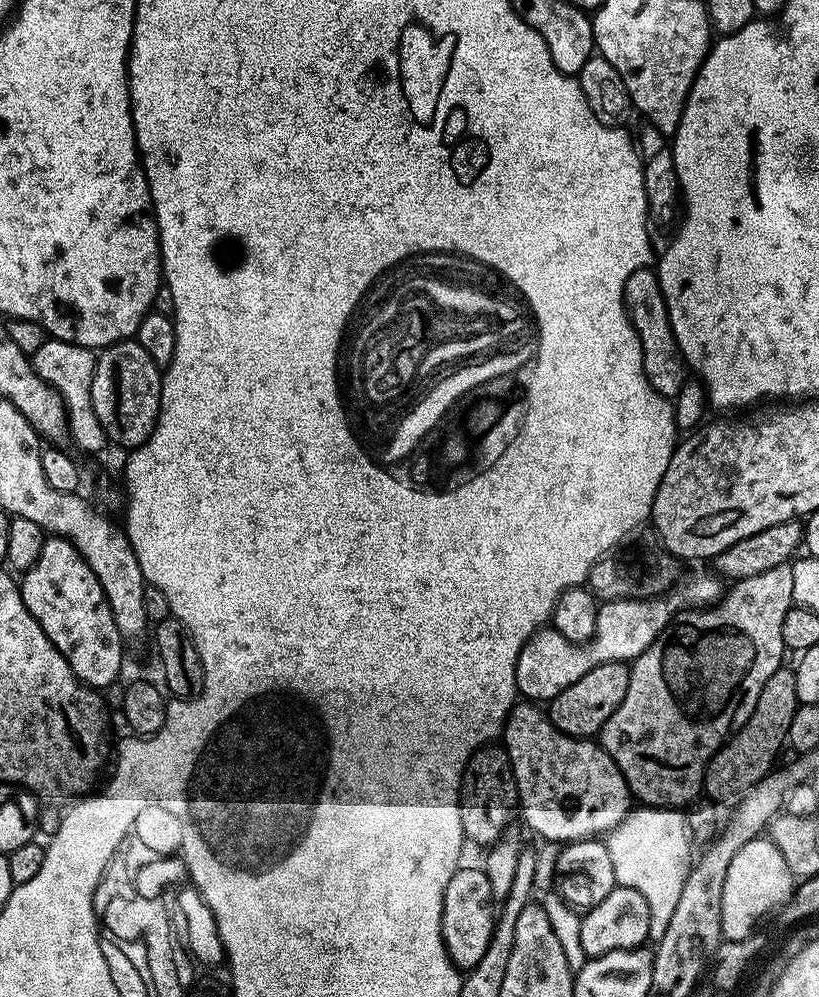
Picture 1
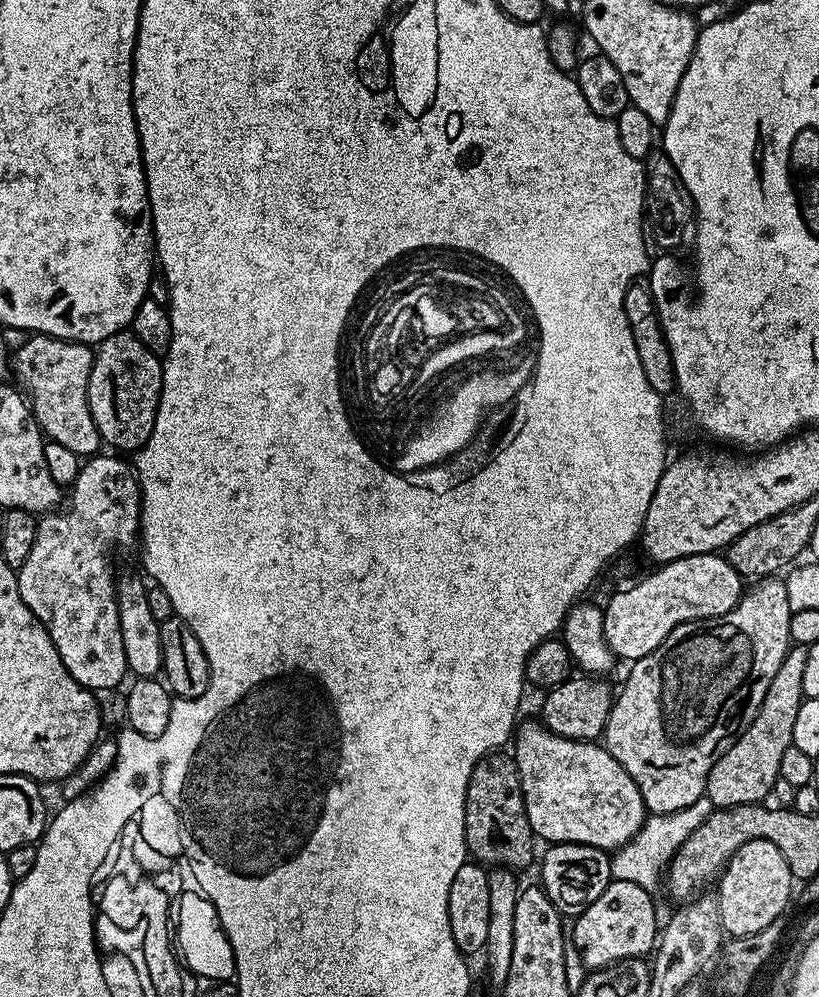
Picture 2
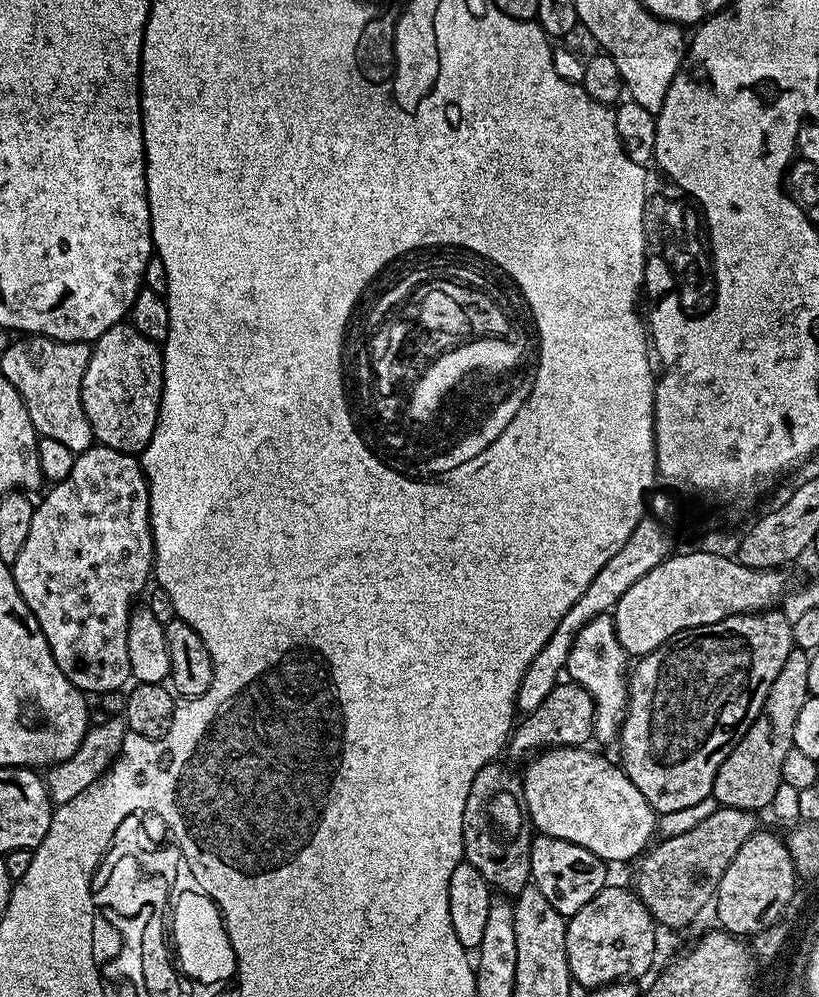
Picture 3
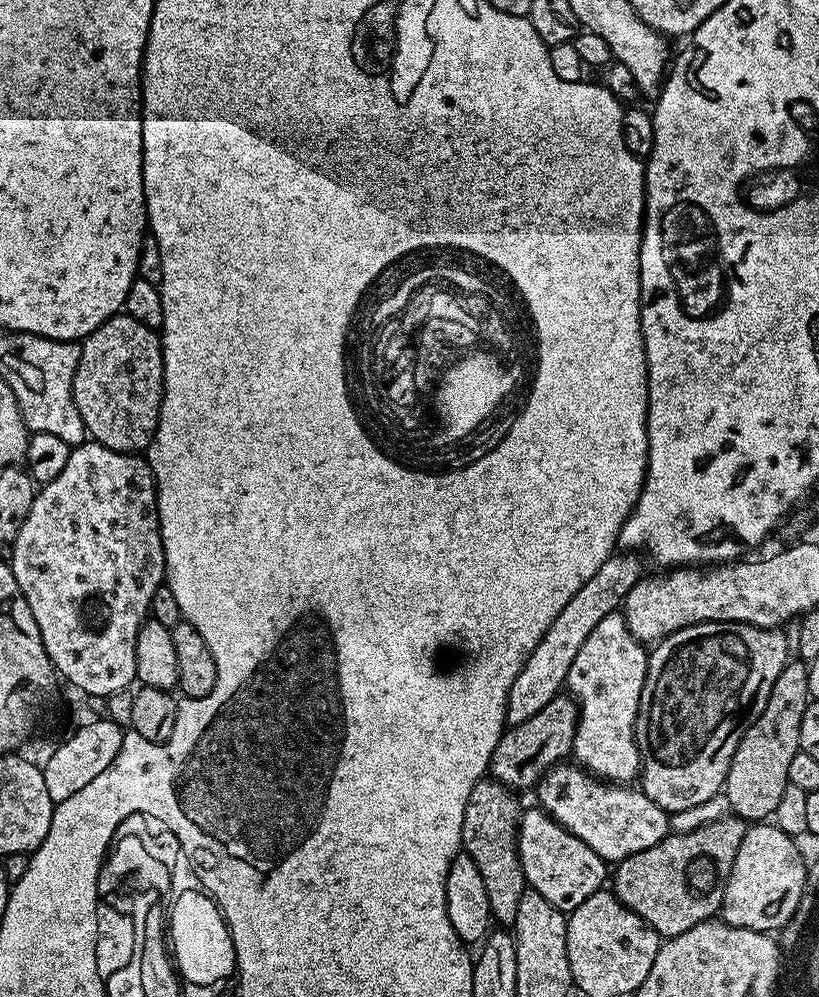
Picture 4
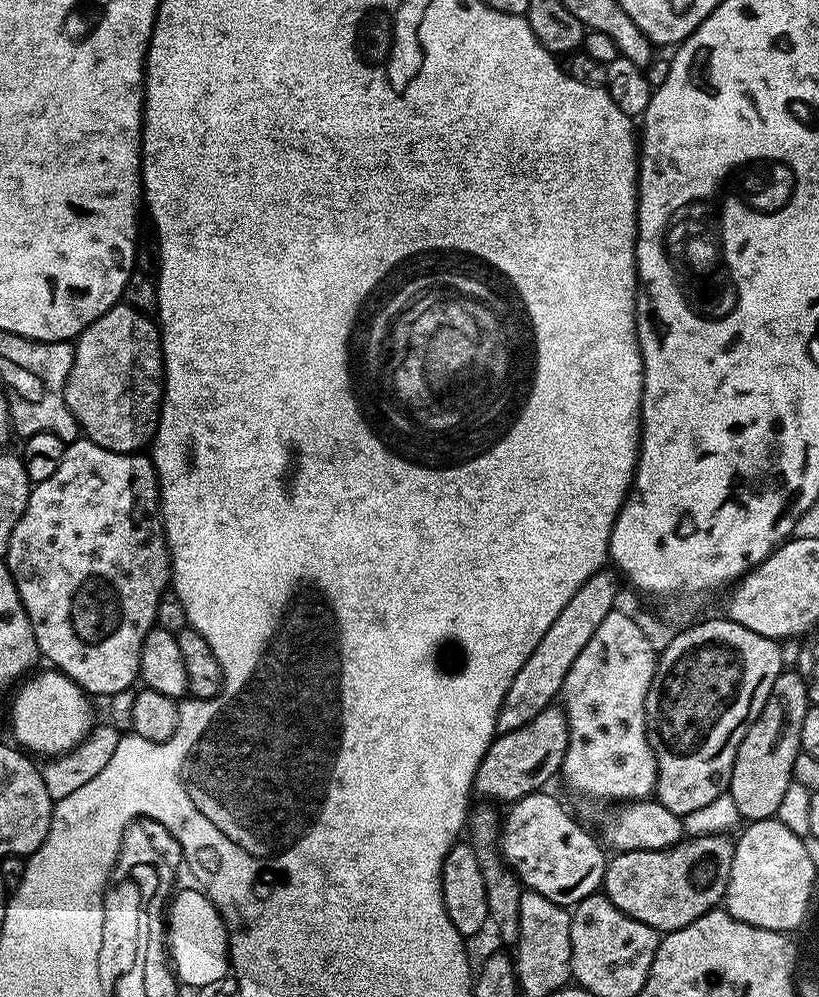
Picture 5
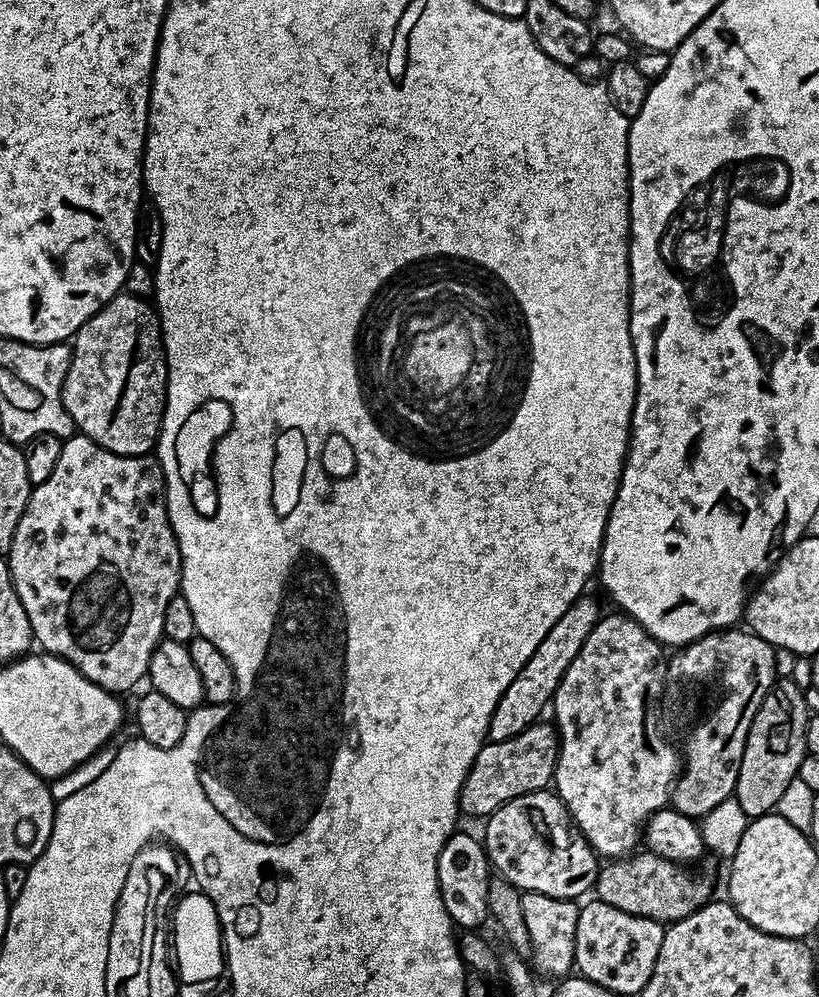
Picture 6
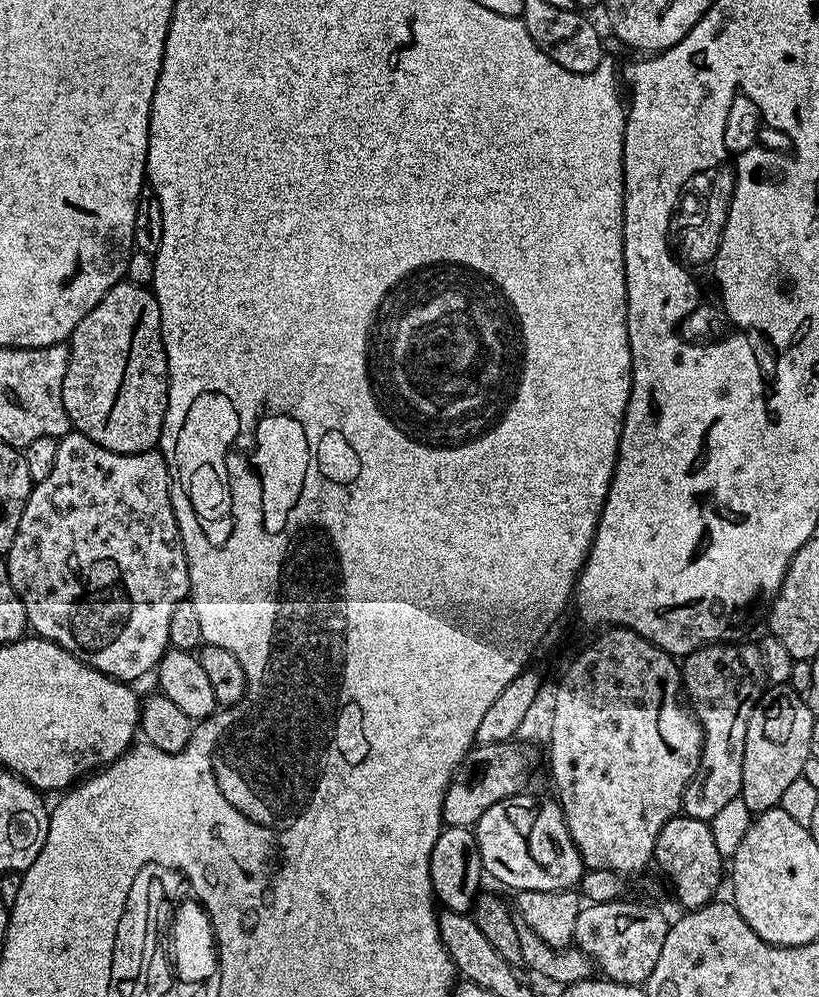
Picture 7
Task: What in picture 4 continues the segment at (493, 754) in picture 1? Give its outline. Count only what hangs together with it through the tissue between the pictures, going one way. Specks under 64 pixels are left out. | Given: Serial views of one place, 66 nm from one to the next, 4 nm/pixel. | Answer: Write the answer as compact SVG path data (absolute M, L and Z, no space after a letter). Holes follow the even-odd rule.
M485 778L479 780L470 790L470 798L466 802L466 814L462 822L463 851L474 858L474 866L482 874L486 882L486 902L490 902L492 920L500 926L512 926L516 923L518 902L522 902L522 894L529 888L528 880L522 870L520 851L516 845L516 837L520 834L520 817L522 803L515 791L507 788L502 782Z

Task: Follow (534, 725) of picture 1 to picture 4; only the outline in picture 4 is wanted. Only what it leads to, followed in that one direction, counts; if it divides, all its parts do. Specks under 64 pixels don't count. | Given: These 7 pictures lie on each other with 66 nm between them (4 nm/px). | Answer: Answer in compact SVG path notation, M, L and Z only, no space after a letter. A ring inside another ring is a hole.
M561 762L548 769L536 785L534 795L540 799L537 800L539 807L547 815L570 834L582 838L582 842L586 842L586 846L590 846L590 850L594 850L594 854L598 854L605 862L619 862L642 850L650 850L650 846L662 842L670 832L669 813L661 810L639 787L601 780L600 777L585 772L575 762Z

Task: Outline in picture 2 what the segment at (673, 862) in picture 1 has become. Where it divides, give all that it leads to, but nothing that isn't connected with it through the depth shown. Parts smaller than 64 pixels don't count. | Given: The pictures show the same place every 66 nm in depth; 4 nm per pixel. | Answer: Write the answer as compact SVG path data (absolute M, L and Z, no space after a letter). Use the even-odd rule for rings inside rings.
M705 795L694 805L680 811L649 815L633 840L613 853L611 857L613 879L635 882L638 886L653 891L659 878L661 881L662 871L667 867L673 854L680 848L682 842L709 817L713 810L712 803Z

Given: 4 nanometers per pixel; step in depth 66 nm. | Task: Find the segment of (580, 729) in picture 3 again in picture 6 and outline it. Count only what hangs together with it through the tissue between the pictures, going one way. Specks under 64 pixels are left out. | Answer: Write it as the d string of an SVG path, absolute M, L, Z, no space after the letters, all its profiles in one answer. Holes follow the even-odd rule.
M534 723L514 738L493 740L481 746L460 787L460 811L465 817L487 818L507 800L539 792L553 783L560 738L551 723L544 723Z

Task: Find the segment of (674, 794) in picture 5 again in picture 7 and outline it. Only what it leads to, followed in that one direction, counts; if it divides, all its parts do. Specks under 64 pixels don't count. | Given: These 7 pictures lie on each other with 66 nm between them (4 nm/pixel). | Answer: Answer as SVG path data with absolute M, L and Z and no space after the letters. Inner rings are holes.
M744 643L707 644L682 660L682 692L704 732L700 769L684 791L682 812L690 818L710 822L718 810L740 794L746 722L750 722L750 714L766 687L761 649L755 643Z

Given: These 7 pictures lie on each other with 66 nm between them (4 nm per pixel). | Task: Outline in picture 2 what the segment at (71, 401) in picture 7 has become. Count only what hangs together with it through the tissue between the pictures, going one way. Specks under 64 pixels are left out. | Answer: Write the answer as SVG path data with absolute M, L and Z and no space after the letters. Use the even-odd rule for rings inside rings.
M131 331L114 334L95 349L88 383L88 405L101 441L112 447L109 449L132 454L147 442L154 430L163 377L161 357L146 350Z

